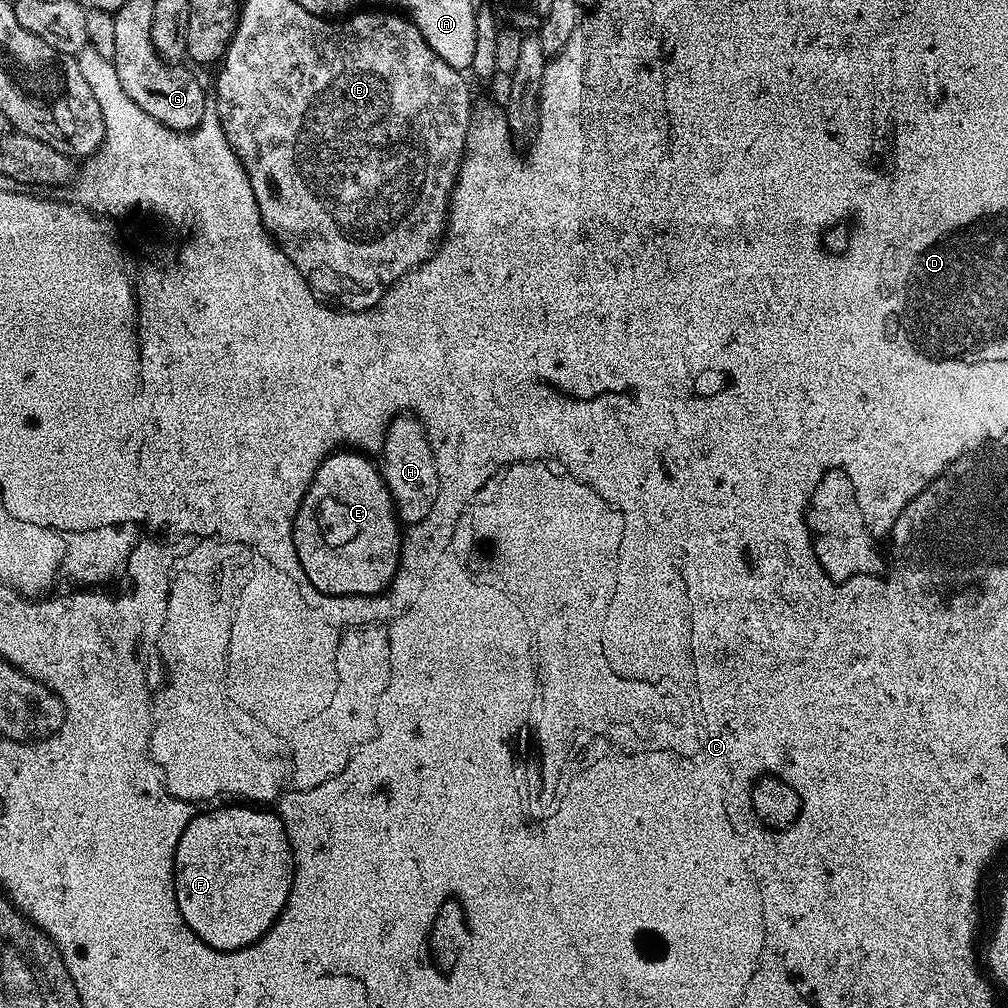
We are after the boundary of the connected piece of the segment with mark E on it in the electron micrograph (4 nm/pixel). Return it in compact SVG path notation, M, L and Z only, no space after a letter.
M360 450L331 452L322 466L318 466L292 527L297 565L302 562L332 562L332 538L388 538L388 530L394 530L394 521L398 519L396 505L384 482L381 469L377 465L376 468Z

